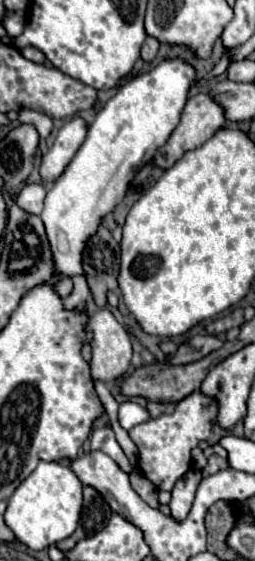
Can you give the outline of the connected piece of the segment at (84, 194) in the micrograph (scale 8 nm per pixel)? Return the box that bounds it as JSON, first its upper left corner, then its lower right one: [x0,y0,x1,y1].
[40,58,196,274]

